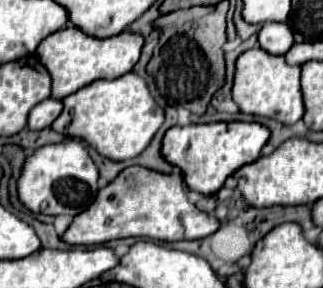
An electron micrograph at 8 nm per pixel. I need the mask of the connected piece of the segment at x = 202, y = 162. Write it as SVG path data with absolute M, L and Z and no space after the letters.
M241 121L171 127L163 135L161 155L167 163L181 169L187 189L203 195L215 195L233 171L247 163L253 163L261 155L261 147L269 141L269 135L269 129L259 123Z

